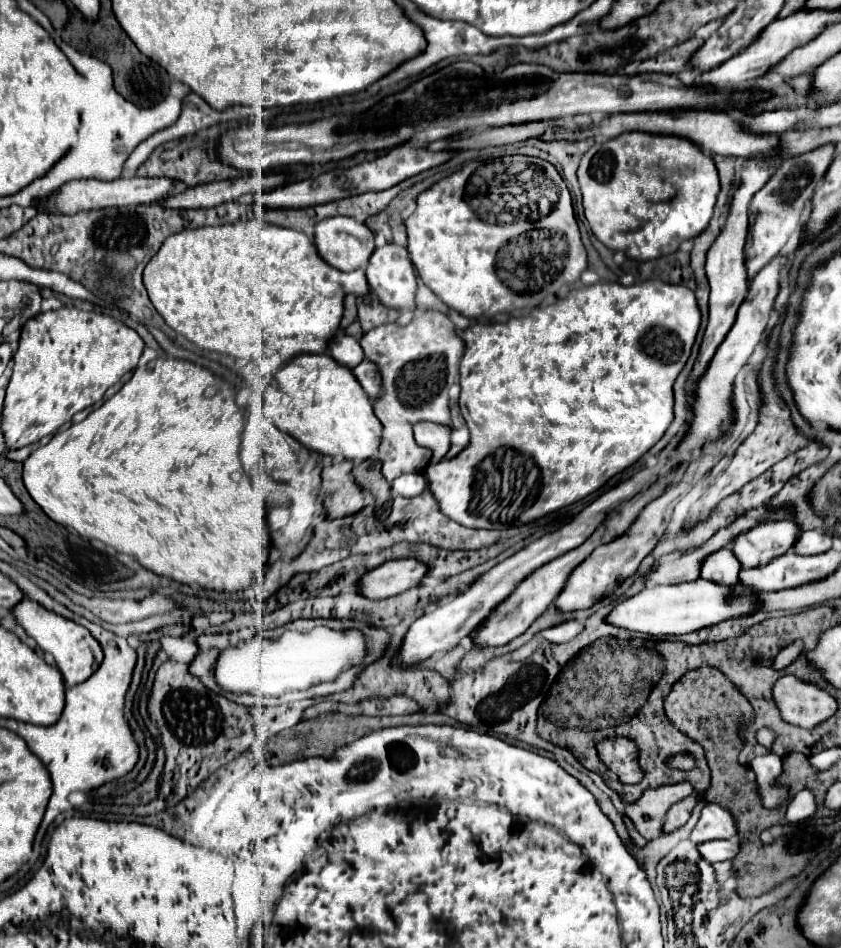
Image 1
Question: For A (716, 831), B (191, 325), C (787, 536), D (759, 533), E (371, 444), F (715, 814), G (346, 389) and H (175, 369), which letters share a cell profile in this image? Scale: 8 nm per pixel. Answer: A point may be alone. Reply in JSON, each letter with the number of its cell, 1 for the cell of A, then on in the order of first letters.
{"A":1,"B":2,"C":3,"D":3,"E":4,"F":1,"G":4,"H":5}

